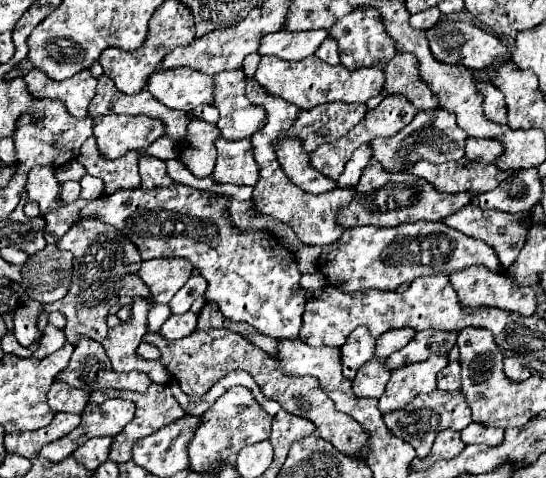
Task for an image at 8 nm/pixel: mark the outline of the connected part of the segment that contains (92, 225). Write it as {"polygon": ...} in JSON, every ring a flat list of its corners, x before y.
{"polygon":[[86,217,84,221,78,221,76,227,72,227,66,235,58,239,58,249,72,251,74,255,74,267,72,267,72,283,62,301,44,305,44,309,38,315,38,335,43,335,46,325,48,325,48,315,52,311,58,311,66,315,68,325,66,325,66,339,76,343,76,337,88,335,94,341,104,341,109,327,107,316,112,309,112,305,118,303,118,297,144,297,152,301,150,289,144,285,144,281,138,277,140,269,140,253,132,241,120,231,116,231,112,225,102,223,94,217]]}

